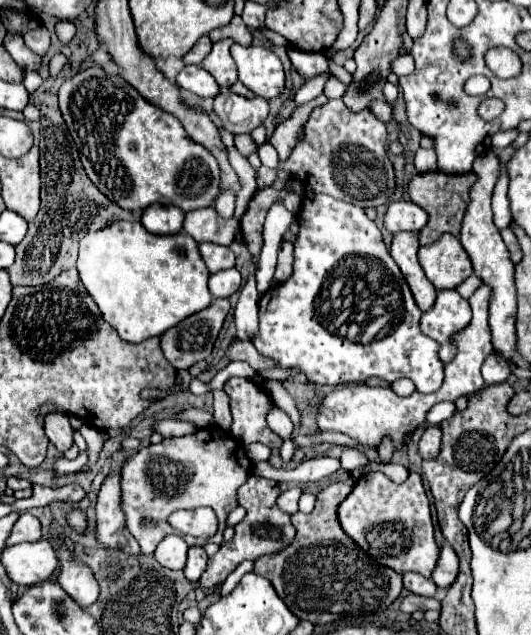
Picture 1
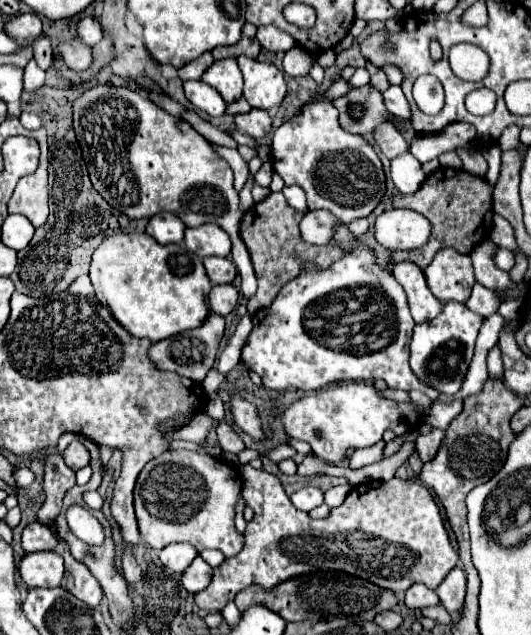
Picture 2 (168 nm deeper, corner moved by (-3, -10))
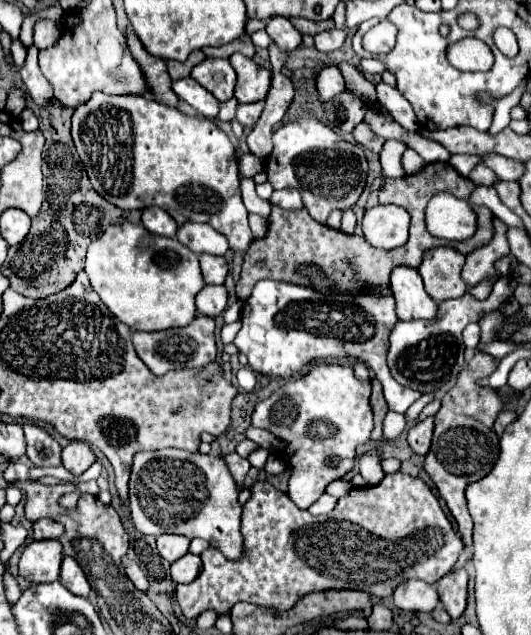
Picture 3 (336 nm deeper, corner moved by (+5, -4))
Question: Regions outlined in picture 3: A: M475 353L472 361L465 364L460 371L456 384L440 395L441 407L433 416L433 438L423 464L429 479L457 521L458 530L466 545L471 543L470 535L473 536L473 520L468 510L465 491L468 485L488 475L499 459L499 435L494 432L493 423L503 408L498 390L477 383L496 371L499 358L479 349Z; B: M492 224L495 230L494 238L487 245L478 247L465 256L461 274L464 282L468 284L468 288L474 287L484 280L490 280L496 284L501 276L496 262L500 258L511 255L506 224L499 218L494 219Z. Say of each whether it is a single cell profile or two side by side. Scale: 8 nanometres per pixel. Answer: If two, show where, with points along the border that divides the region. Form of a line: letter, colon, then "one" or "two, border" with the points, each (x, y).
A: one
B: one

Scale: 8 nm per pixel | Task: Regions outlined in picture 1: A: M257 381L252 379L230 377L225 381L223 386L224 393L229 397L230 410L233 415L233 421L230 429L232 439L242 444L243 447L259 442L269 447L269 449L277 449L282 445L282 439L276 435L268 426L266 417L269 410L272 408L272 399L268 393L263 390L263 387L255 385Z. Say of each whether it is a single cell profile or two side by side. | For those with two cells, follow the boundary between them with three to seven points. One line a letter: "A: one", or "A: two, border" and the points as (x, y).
A: one

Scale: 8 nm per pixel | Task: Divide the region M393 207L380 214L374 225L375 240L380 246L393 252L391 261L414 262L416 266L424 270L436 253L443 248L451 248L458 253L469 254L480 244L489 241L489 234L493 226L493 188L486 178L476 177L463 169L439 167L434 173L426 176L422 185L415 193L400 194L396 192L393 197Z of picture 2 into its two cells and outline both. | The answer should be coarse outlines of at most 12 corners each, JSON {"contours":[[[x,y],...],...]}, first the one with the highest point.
{"contours":[[[439,167],[393,207],[432,224],[428,242],[393,252],[424,270],[443,248],[469,254],[489,241],[493,188]],[[389,207],[375,240],[390,252],[417,249],[432,231],[424,215]]]}

